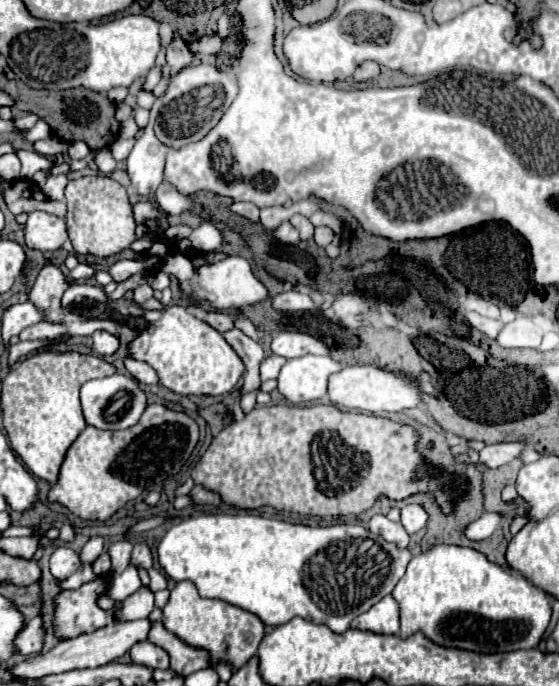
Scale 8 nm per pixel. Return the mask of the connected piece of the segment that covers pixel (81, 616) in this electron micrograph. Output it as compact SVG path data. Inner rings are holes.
M94 580L82 584L78 590L62 590L56 598L54 630L60 640L76 638L78 634L90 634L102 626L110 626L116 620L108 618L108 612L98 608L96 600L104 594L106 582Z

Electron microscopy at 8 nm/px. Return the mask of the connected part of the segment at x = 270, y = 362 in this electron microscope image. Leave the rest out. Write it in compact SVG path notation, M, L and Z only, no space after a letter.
M270 356L270 358L266 358L266 360L262 362L262 366L260 366L260 376L262 376L262 380L278 378L280 368L284 366L284 362L286 362L286 358L280 358L280 356Z

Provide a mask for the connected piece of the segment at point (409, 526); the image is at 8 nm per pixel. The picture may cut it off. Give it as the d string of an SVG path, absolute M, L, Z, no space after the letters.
M408 504L402 508L402 524L408 534L422 530L428 524L428 512L422 504Z

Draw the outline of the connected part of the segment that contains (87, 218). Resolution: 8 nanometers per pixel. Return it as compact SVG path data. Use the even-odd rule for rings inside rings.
M84 176L70 180L66 186L66 228L68 238L76 254L92 254L98 258L108 258L126 250L136 240L136 222L132 216L132 204L124 186L108 176Z

